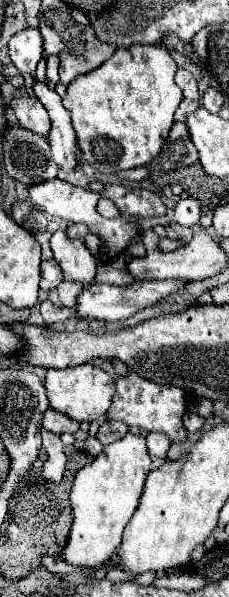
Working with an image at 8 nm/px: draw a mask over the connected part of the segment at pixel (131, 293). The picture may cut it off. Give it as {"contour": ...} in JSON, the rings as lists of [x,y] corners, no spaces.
{"contour":[[[132,283],[126,287],[116,287],[116,285],[92,285],[92,289],[86,289],[78,295],[76,299],[76,315],[78,319],[90,321],[120,321],[120,319],[128,319],[132,317],[136,311],[144,309],[146,305],[152,305],[164,297],[168,297],[170,293],[174,293],[176,289],[180,289],[184,283]]]}

